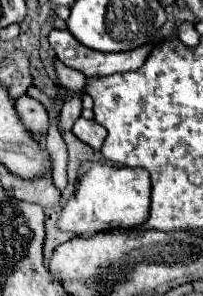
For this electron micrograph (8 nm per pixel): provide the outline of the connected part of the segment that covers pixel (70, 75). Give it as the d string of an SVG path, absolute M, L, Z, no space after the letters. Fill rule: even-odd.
M54 58L54 70L58 76L58 86L64 90L64 104L60 114L62 128L70 130L82 112L82 96L86 94L86 76L80 74L78 70L64 66L56 58Z

